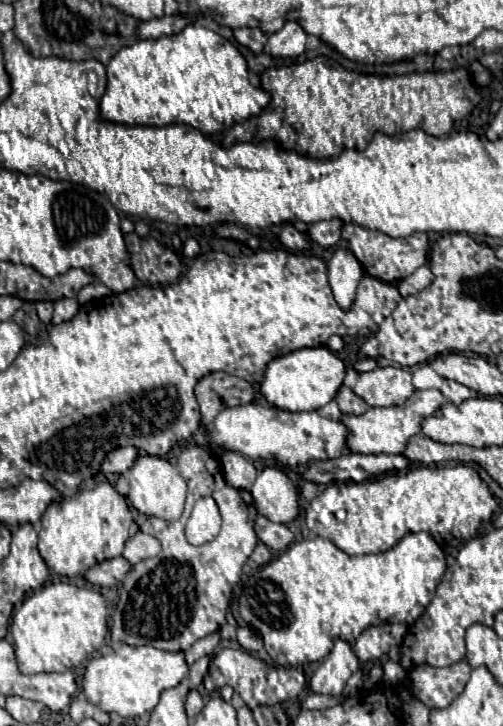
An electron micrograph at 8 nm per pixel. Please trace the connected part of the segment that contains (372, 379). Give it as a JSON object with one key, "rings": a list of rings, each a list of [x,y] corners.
{"rings":[[[387,366],[363,372],[353,392],[369,406],[399,406],[415,392],[415,386],[411,382],[411,372]]]}

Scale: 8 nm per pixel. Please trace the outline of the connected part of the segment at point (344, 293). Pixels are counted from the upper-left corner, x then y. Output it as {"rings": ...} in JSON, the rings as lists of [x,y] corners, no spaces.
{"rings":[[[339,248],[329,262],[329,286],[333,296],[341,308],[349,308],[355,298],[355,290],[363,276],[363,268],[359,260],[353,256],[349,248]]]}

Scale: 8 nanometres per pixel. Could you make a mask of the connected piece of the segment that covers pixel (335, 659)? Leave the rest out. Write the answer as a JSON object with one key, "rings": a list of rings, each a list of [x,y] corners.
{"rings":[[[335,640],[329,656],[319,664],[311,678],[311,688],[317,694],[339,696],[345,687],[345,682],[353,672],[359,670],[359,658],[353,648],[345,640]]]}

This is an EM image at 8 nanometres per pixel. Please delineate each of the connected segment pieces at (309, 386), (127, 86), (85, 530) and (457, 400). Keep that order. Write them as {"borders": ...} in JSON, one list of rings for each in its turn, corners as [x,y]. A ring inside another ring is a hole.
{"borders":[[[[303,348],[295,350],[287,356],[279,356],[267,364],[263,372],[263,382],[259,392],[263,398],[287,412],[301,412],[301,410],[317,410],[325,406],[339,390],[346,375],[346,366],[333,352],[327,348]]],[[[189,24],[179,34],[163,36],[163,38],[157,38],[157,40],[139,40],[139,42],[135,42],[131,46],[125,46],[125,48],[121,48],[111,58],[111,62],[107,64],[107,90],[105,90],[105,96],[101,98],[101,118],[103,120],[111,120],[111,122],[119,122],[119,124],[129,124],[129,126],[135,126],[135,124],[141,124],[141,126],[189,124],[189,126],[201,130],[203,134],[215,134],[215,132],[223,132],[227,128],[231,128],[233,124],[239,124],[239,122],[247,120],[249,116],[257,116],[269,104],[269,100],[271,100],[271,96],[267,92],[263,92],[263,88],[255,88],[255,86],[249,84],[249,68],[247,68],[247,62],[245,62],[243,54],[237,50],[235,44],[231,44],[227,38],[219,36],[217,32],[213,32],[209,28]]],[[[101,482],[93,490],[81,490],[71,500],[51,502],[47,506],[41,522],[43,522],[43,528],[39,532],[39,552],[41,552],[43,560],[57,574],[75,578],[75,576],[83,576],[83,572],[87,568],[91,568],[93,564],[103,562],[107,558],[115,558],[123,552],[125,540],[129,538],[129,526],[133,522],[133,516],[131,516],[131,510],[127,506],[127,500],[109,482]]],[[[443,380],[441,394],[443,394],[449,402],[453,402],[453,404],[461,404],[463,400],[467,400],[467,398],[473,396],[473,392],[471,392],[467,386],[463,386],[463,384],[455,382],[455,380]]]]}

